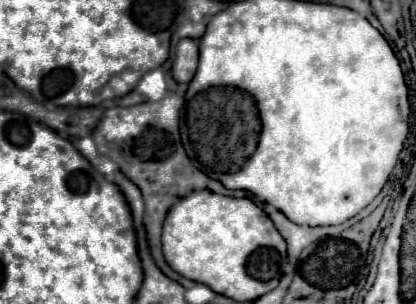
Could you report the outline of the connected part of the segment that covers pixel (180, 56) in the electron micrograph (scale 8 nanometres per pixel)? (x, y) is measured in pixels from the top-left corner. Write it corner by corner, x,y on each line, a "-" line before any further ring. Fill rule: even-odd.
182,39
176,47
172,77
178,83
190,83
196,67
198,67
198,43
194,39

